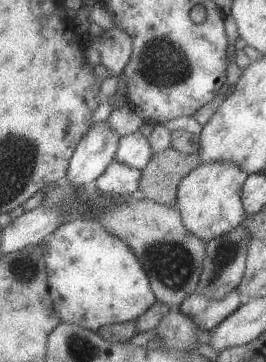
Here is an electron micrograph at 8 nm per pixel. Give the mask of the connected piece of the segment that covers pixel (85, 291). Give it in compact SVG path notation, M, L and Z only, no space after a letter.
M74 220L61 224L52 233L44 248L46 250L43 258L51 280L51 297L66 323L97 331L106 325L135 320L157 300L146 270L136 258L136 254L120 238L106 232L106 228L102 228L98 220Z

